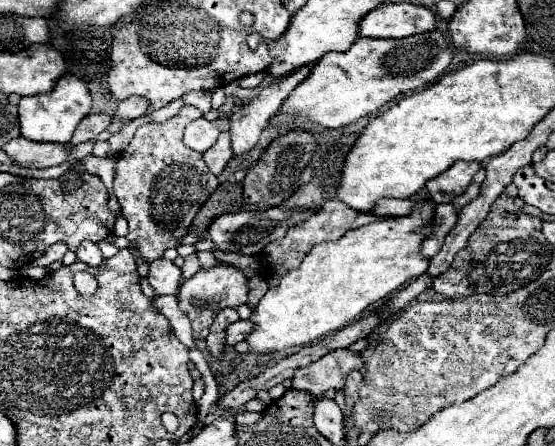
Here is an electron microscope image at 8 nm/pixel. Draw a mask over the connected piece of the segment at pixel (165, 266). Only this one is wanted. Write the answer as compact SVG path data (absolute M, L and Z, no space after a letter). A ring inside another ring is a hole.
M160 257L150 265L148 283L158 295L176 295L180 283L180 269L172 261Z

